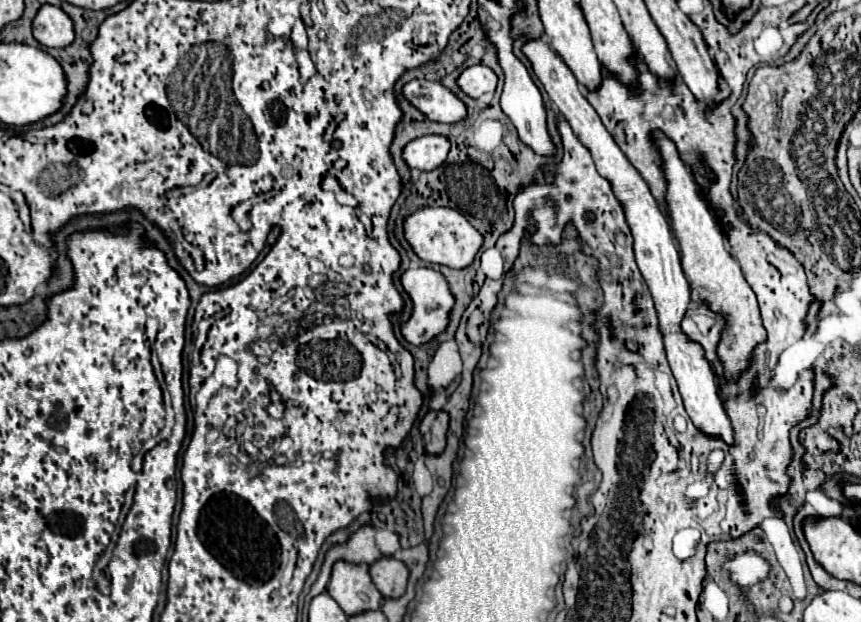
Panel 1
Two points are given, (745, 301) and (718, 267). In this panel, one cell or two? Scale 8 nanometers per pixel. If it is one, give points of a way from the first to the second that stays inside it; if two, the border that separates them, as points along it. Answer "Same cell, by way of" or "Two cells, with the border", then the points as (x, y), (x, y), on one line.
Same cell, by way of (727, 288)

